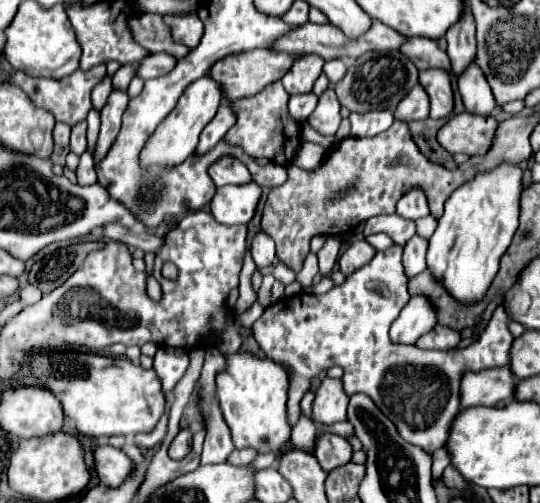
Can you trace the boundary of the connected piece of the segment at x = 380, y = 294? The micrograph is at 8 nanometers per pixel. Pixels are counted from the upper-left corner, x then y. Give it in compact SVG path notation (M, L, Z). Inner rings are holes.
M397 244L377 252L369 264L331 292L319 296L301 292L281 298L267 306L263 316L253 324L253 336L265 356L289 372L289 426L295 426L301 416L301 400L311 390L311 380L317 378L321 370L341 366L347 396L357 392L367 394L397 426L403 440L427 452L435 452L447 442L451 424L461 412L462 374L509 364L515 338L507 328L509 314L503 306L495 308L479 340L467 348L427 352L417 346L395 344L389 338L389 328L411 296L401 256L403 248Z

